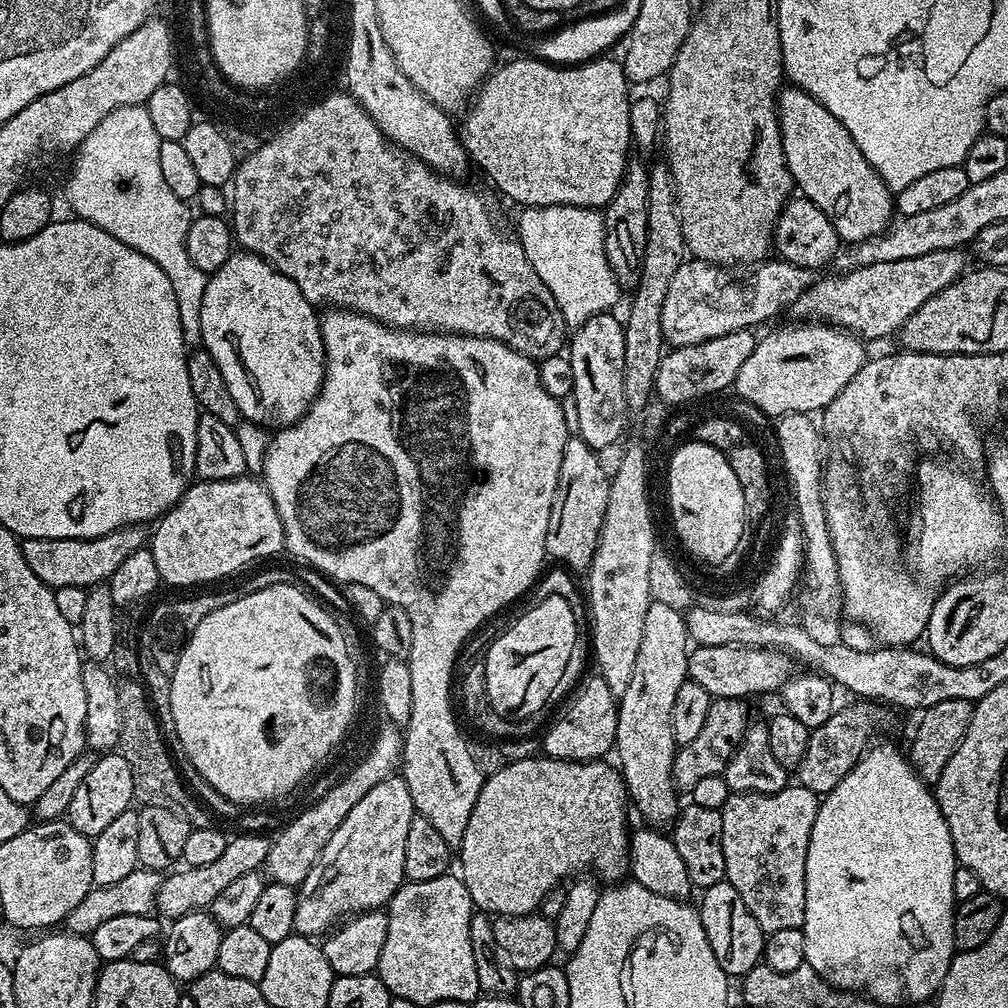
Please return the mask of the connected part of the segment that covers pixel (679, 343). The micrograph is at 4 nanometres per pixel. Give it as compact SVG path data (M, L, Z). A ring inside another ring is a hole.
M695 258L685 259L682 266L678 266L678 271L675 272L674 278L670 278L670 290L666 290L666 302L662 302L662 318L660 322L662 324L662 334L664 335L665 345L672 348L681 348L682 346L692 346L703 340L709 340L710 338L718 338L722 334L730 334L731 332L737 332L743 328L749 330L755 329L755 324L764 324L767 320L772 320L780 311L791 309L792 303L797 300L800 295L806 291L812 283L817 280L818 276L813 269L799 268L796 264L791 264L785 260L779 258L765 258L758 261L757 264L745 264L743 266L721 266L719 264L711 264L705 260L697 260Z

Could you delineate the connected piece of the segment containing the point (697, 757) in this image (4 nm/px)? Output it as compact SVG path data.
M713 699L707 711L705 725L693 742L681 745L677 749L672 776L677 787L684 792L691 791L700 779L721 775L730 758L736 752L747 731L750 717L747 704L743 699Z

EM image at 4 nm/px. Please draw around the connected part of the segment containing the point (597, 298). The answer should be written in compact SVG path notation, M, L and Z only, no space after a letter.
M551 204L524 208L521 213L518 239L530 266L534 266L534 274L538 274L550 294L554 294L565 325L579 326L599 312L615 309L622 289L606 258L603 211Z

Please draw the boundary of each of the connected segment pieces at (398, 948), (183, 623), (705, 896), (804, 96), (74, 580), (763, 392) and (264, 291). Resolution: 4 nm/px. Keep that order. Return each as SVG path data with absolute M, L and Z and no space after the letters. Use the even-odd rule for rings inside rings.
M445 874L429 880L408 880L386 905L388 925L382 958L378 958L376 972L393 996L407 998L418 1006L434 1002L466 1002L471 1005L481 995L474 951L470 940L470 924L474 905L470 890L456 874Z
M224 588L221 592L204 590L201 596L188 596L185 600L168 600L160 604L148 616L144 629L140 632L140 672L142 683L150 697L150 703L160 722L160 730L164 733L165 741L175 741L174 714L170 710L170 686L174 678L174 670L178 666L178 658L194 630L198 630L198 622L206 618L206 614L214 614L222 606L234 602L235 591Z
M799 782L787 788L778 790L774 794L758 794L757 792L733 792L720 809L722 818L722 858L726 858L726 878L714 886L703 889L699 893L700 904L698 911L702 918L702 930L706 930L706 938L710 938L710 950L714 950L714 958L718 958L718 966L730 978L743 978L754 966L761 963L764 954L764 938L774 930L794 930L803 928L806 918L806 854L810 846L810 834L814 830L814 818L818 818L821 797L815 792L806 790Z
M795 86L781 87L776 97L776 112L793 185L804 191L803 199L814 202L830 218L841 241L853 244L877 236L889 227L894 219L894 194L874 166L866 162L854 138L850 138L850 130L822 102Z
M131 524L125 528L120 528L117 532L111 532L105 536L99 536L93 540L83 540L82 538L30 538L21 543L20 549L26 558L26 563L30 565L30 570L34 570L34 574L38 574L38 578L42 578L42 582L46 582L46 586L53 590L62 586L78 586L85 590L97 586L107 585L108 579L114 574L114 570L118 570L118 566L122 566L122 562L126 558L130 558L130 554L134 554L134 550L145 547L149 543L150 532L143 524Z
M819 322L791 323L761 335L754 354L746 358L736 375L734 392L772 418L790 412L816 414L827 408L866 359L861 337L851 332Z
M243 250L233 251L232 256L218 269L211 273L206 282L206 294L202 294L202 318L200 319L200 338L203 351L214 358L218 370L222 370L222 378L226 378L226 390L230 390L230 398L234 398L234 406L238 406L243 419L260 424L269 430L288 428L302 419L308 412L308 407L316 400L317 393L324 381L324 343L320 333L320 316L317 309L305 298L302 290L286 274L282 274L274 266L270 266L261 256L255 256L253 252Z

